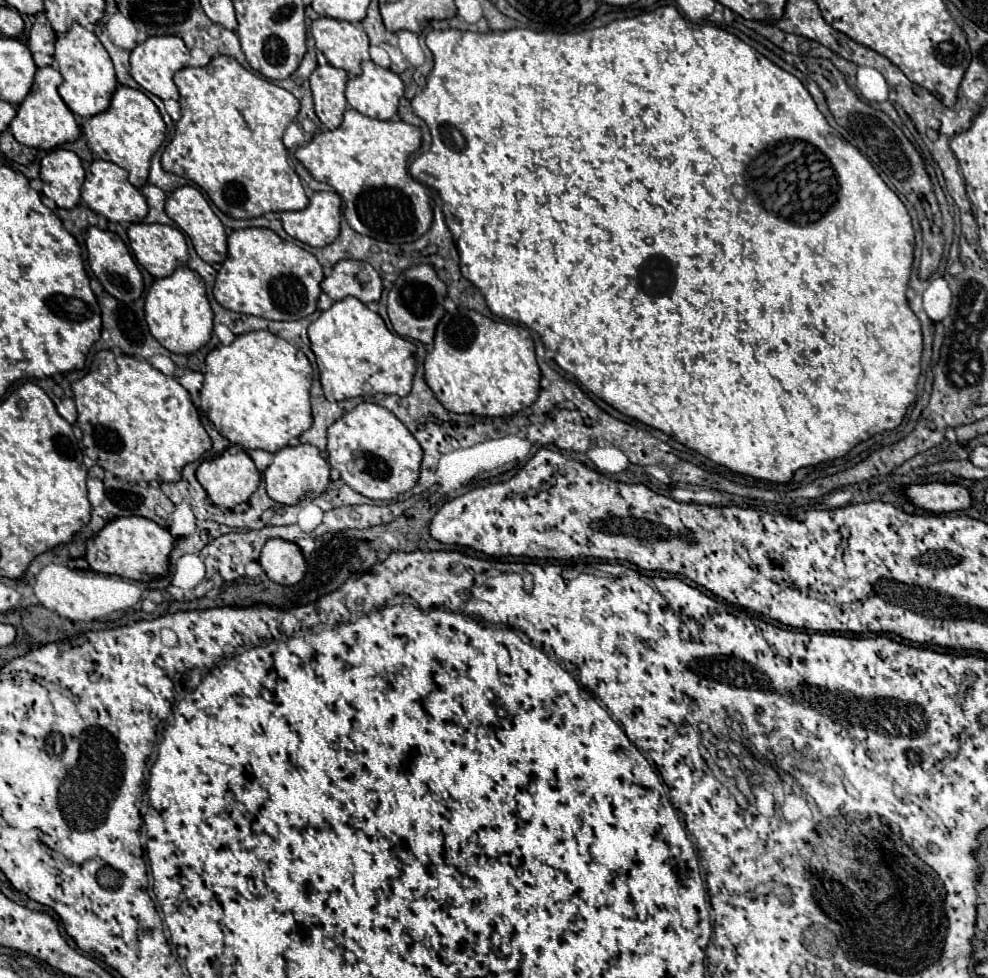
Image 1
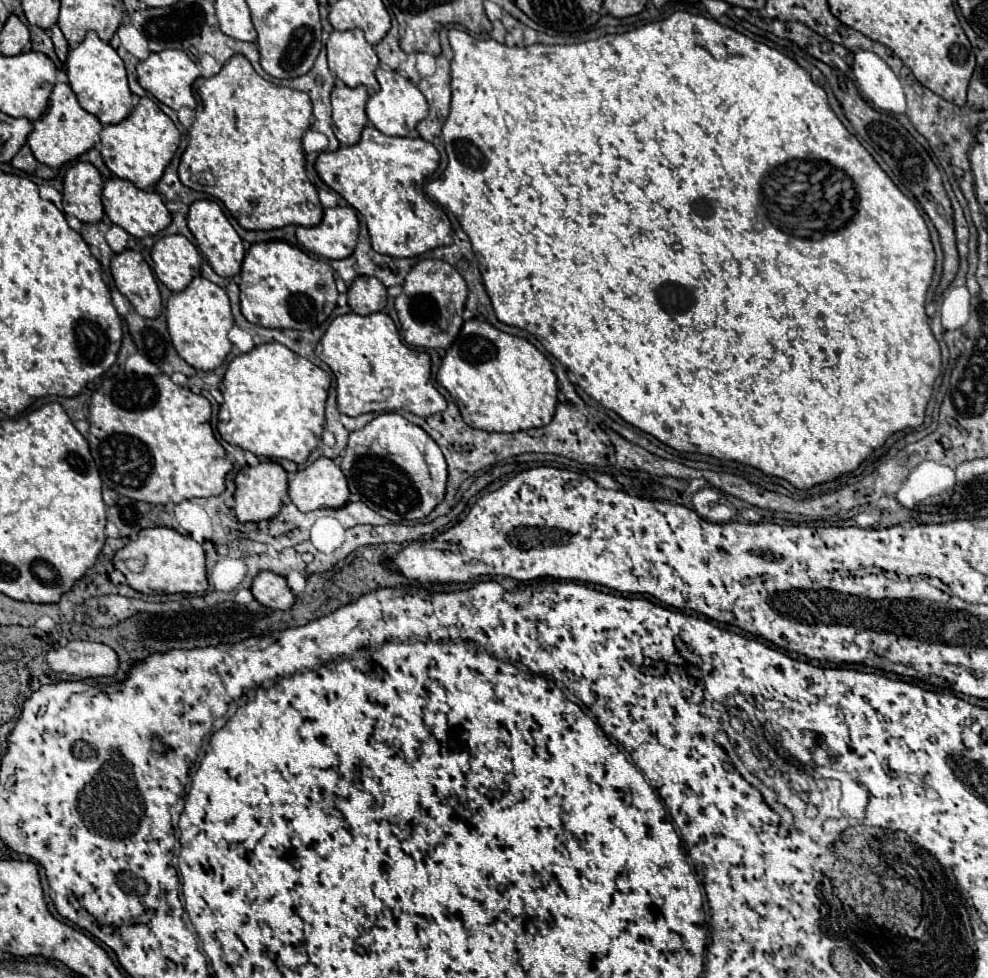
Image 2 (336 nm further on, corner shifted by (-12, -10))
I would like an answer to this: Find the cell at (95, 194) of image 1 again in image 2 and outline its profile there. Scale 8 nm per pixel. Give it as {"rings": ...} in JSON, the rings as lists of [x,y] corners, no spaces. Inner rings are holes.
{"rings":[[[110,178],[104,184],[102,190],[102,204],[104,204],[104,212],[106,216],[120,228],[124,228],[130,236],[134,238],[144,238],[144,236],[154,236],[160,230],[164,230],[172,216],[162,200],[162,196],[158,192],[146,192],[136,188],[132,182],[122,180],[122,178]]]}

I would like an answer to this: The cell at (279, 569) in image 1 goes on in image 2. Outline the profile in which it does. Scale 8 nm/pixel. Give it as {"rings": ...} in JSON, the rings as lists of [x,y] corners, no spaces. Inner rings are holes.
{"rings":[[[260,572],[250,590],[262,606],[272,610],[290,610],[294,604],[294,594],[288,590],[286,580],[274,572]]]}

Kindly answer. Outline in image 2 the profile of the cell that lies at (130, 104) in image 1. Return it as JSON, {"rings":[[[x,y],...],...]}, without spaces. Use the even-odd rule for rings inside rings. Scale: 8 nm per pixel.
{"rings":[[[144,96],[124,122],[102,128],[100,142],[102,160],[118,178],[130,180],[140,190],[152,190],[178,148],[180,132],[174,122],[158,108],[158,104]]]}

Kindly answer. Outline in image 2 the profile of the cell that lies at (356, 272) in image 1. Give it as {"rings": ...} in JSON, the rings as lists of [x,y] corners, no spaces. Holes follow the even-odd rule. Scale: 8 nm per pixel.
{"rings":[[[360,276],[348,288],[348,306],[356,314],[374,314],[386,308],[386,286],[372,276]]]}

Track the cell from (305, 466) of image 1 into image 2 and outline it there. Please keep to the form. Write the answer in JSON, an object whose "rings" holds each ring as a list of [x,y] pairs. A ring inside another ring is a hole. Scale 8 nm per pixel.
{"rings":[[[322,456],[312,466],[294,474],[288,494],[302,512],[310,512],[344,506],[350,490],[342,470],[330,458]]]}

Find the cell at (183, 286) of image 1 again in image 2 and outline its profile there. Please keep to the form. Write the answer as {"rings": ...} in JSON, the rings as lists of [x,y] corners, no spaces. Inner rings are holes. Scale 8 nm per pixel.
{"rings":[[[196,276],[186,290],[176,292],[166,302],[168,332],[176,352],[196,370],[216,370],[228,356],[232,342],[226,338],[228,330],[234,326],[230,298],[214,282]]]}

